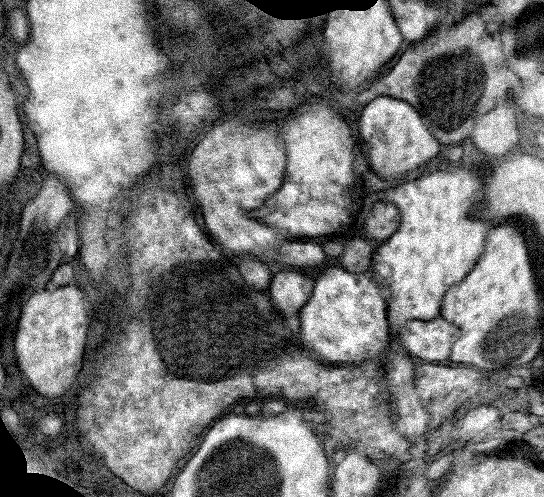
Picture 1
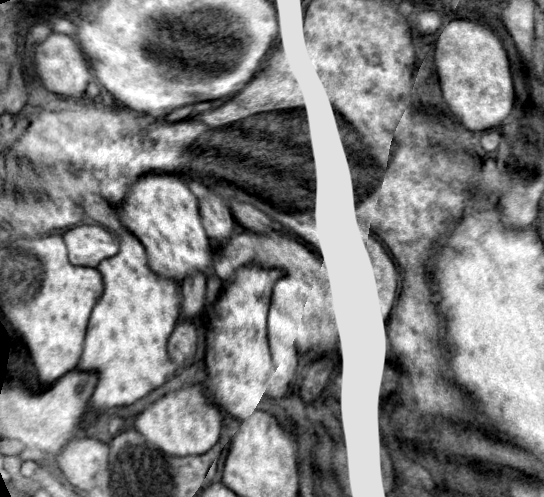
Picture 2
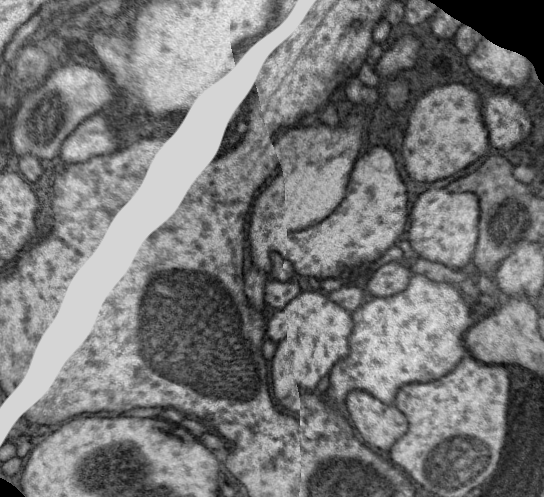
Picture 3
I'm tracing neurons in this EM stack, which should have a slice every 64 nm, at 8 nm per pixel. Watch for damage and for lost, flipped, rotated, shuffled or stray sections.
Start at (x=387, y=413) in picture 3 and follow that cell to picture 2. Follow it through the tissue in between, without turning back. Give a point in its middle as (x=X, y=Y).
(x=85, y=245)

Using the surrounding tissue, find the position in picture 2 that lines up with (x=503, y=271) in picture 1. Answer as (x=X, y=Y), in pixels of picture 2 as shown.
(x=57, y=332)

